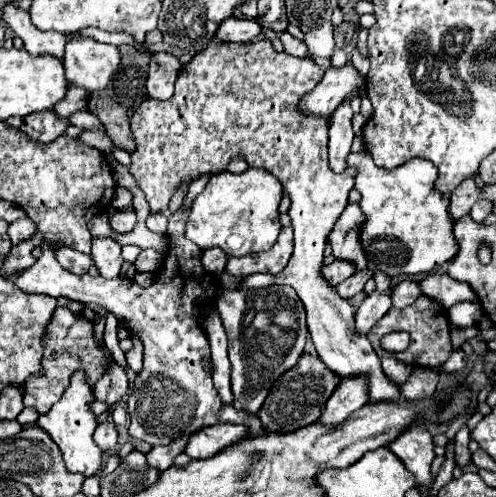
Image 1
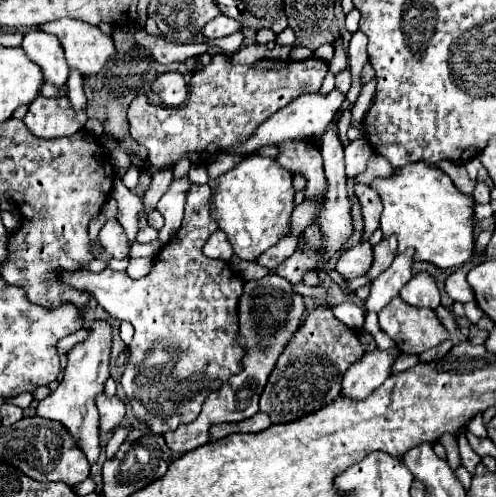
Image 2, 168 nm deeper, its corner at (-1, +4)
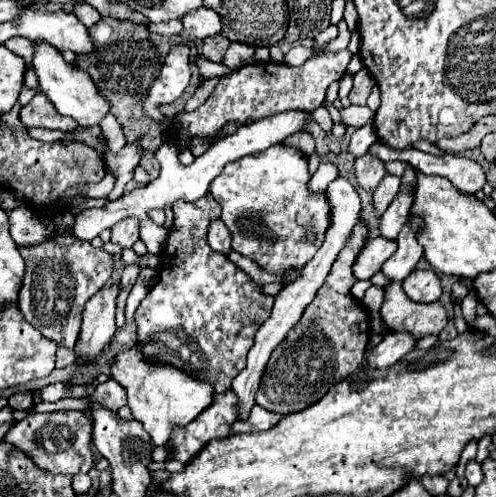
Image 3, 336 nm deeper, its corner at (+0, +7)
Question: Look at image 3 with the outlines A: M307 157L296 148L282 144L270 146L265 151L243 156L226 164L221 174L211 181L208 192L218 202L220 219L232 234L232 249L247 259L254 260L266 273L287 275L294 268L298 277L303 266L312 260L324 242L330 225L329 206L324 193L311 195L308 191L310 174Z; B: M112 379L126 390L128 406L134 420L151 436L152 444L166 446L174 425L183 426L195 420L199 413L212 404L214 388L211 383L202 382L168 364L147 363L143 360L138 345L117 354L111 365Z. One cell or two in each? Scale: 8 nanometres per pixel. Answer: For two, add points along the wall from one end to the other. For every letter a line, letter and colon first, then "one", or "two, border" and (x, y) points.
A: one
B: one

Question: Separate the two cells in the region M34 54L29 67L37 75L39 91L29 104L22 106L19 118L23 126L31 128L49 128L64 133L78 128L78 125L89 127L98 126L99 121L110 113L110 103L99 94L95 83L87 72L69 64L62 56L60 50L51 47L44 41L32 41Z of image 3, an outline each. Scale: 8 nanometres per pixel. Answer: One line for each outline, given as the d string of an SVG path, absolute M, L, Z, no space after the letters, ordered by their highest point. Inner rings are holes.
M40 40L32 41L32 48L34 48L34 54L29 67L37 75L39 91L47 96L62 116L69 116L71 119L75 119L78 125L84 127L98 126L99 121L110 113L110 103L103 98L102 94L99 94L87 72L83 72L76 68L76 65L65 61L60 50L51 47L51 44Z
M37 91L29 104L22 106L19 118L23 126L31 128L49 128L64 133L71 132L78 128L78 122L69 116L62 116L57 112L53 103L47 96Z

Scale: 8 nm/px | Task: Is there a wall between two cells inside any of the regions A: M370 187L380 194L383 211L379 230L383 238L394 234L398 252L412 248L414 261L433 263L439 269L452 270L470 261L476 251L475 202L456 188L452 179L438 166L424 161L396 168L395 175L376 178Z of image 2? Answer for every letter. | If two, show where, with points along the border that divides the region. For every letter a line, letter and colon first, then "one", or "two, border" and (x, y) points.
A: one

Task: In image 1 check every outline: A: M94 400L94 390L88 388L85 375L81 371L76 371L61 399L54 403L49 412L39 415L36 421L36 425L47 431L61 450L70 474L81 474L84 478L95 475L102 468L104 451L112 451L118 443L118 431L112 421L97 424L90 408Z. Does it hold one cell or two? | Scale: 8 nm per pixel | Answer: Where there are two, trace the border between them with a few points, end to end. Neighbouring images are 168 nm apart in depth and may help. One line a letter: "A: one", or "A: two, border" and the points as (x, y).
A: two, border (98, 424), (94, 428), (92, 438), (94, 443), (103, 452)

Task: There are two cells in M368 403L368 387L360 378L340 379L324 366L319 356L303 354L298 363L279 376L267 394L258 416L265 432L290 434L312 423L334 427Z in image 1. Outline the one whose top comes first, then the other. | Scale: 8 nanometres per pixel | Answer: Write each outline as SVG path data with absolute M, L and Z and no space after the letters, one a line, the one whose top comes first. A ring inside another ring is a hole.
M303 354L298 363L279 376L267 394L263 406L259 409L258 416L265 432L274 434L290 434L290 431L302 430L317 422L324 409L325 402L329 400L340 378L332 374L324 366L319 356Z
M360 378L340 379L337 388L317 419L317 423L326 427L334 427L368 403L368 387Z

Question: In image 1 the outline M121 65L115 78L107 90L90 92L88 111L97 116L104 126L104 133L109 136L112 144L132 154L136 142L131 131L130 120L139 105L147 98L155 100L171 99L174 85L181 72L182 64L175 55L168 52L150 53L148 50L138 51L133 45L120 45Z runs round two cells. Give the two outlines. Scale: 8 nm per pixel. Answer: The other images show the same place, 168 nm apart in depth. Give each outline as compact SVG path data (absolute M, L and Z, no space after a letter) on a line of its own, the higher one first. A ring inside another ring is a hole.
M120 45L121 65L115 78L112 79L107 90L90 92L88 98L88 111L97 116L104 126L104 133L109 136L112 144L132 154L136 148L136 142L131 131L130 120L139 105L148 98L146 79L150 63L148 50L138 51L133 45Z
M168 52L150 54L150 63L146 79L148 98L155 100L171 99L174 85L181 72L182 64L175 55Z

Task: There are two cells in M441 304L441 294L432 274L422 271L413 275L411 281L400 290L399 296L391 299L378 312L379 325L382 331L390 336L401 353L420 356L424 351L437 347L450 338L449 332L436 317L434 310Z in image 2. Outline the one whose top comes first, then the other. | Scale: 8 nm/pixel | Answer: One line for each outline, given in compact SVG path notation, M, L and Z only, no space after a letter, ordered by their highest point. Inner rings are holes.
M422 271L400 290L399 297L408 305L435 310L441 304L441 294L432 274Z
M399 296L391 299L383 309L378 312L379 325L382 331L390 336L401 353L411 353L420 356L424 351L437 347L450 338L449 332L436 317L433 309L419 308L408 305Z

